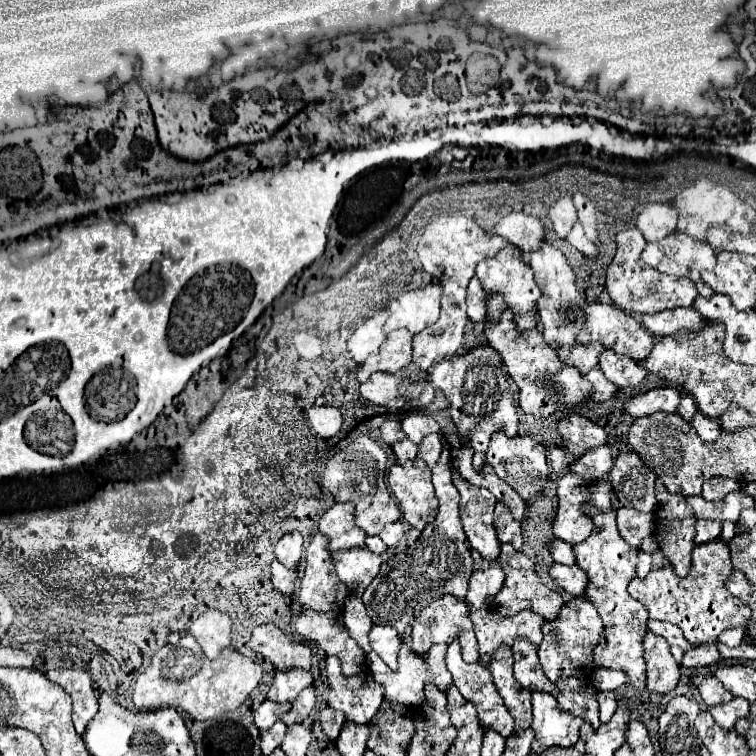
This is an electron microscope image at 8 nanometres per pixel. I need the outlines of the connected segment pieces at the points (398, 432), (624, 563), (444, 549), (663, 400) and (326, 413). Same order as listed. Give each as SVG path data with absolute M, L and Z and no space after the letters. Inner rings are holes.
M386 419L380 427L380 435L388 445L394 445L396 441L402 441L406 437L400 427L400 421L396 421L396 419Z
M590 501L582 505L582 513L594 521L594 529L588 539L574 545L576 565L588 575L586 599L596 607L600 613L606 633L602 641L594 649L594 667L598 669L618 669L626 673L626 683L636 691L644 689L644 647L642 637L646 635L646 621L648 613L642 603L632 599L626 591L628 583L636 577L636 555L638 549L632 549L628 543L622 541L616 529L616 507L612 505L608 511L600 511Z
M444 449L440 455L440 461L432 469L432 481L436 489L436 497L440 501L440 511L436 521L422 531L422 537L406 547L404 551L392 555L388 561L382 563L380 573L374 577L374 581L364 591L364 605L368 609L368 615L376 625L390 625L398 631L398 635L404 635L406 625L414 617L416 605L428 603L430 597L442 597L446 593L452 593L460 601L466 599L468 581L472 575L472 557L470 549L466 547L466 535L460 525L458 515L458 489L452 483L452 465L450 465L450 449Z
M656 387L628 399L624 403L624 411L632 417L646 417L658 411L676 413L678 403L680 403L680 393L674 387Z
M320 405L320 409L308 409L310 433L318 439L334 437L342 427L342 413L332 405Z

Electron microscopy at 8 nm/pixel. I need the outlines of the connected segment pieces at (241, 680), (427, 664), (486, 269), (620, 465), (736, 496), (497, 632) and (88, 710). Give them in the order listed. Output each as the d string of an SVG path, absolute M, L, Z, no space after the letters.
M184 633L176 645L164 645L134 685L134 705L138 711L156 711L174 707L186 711L192 719L206 721L240 707L262 679L262 667L234 649L224 649L220 657L208 661L198 641Z
M444 643L434 645L424 655L418 655L418 653L410 651L406 645L402 645L400 655L398 655L398 671L392 671L388 665L384 665L384 661L374 651L368 653L368 661L370 661L370 671L374 675L374 681L384 687L386 699L402 703L406 707L414 707L414 705L420 705L424 701L424 685L426 683L442 683L444 693L452 685L452 677L450 677L448 669L446 669L444 655L446 655L446 645Z
M506 245L496 257L484 259L476 269L476 277L480 279L480 283L486 291L498 293L500 303L490 305L492 313L494 313L492 317L498 317L504 307L510 307L514 311L514 317L516 317L516 323L518 323L520 331L536 327L536 301L540 297L540 289L534 281L534 273L532 273L530 265L522 259L522 251L518 247Z
M634 451L620 453L614 459L614 467L608 475L620 505L634 507L644 513L652 513L656 509L656 475L642 463L642 459Z
M734 491L720 501L704 501L702 497L688 497L688 505L694 509L696 519L716 519L716 521L738 521L742 509L750 507L754 501L744 491Z
M472 609L470 619L480 645L480 663L488 665L492 653L500 645L512 645L518 637L526 637L532 643L542 641L542 623L546 621L530 609L520 611L512 617L500 617L494 609Z
M54 669L48 671L46 677L64 687L64 691L72 697L72 721L76 733L84 733L88 721L98 713L98 695L92 687L92 677L84 669Z

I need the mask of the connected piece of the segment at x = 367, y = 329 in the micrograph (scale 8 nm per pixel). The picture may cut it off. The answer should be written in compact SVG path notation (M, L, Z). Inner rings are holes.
M378 311L370 319L366 319L362 325L356 327L356 331L348 339L348 351L356 363L364 363L368 355L376 353L380 345L384 343L386 335L382 333L382 325L388 319L388 311Z

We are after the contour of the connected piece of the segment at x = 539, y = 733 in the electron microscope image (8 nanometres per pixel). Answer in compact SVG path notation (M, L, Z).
M532 693L534 705L534 741L532 751L542 753L544 749L556 747L572 747L580 737L580 725L584 723L580 717L570 715L558 707L558 701L550 693Z

